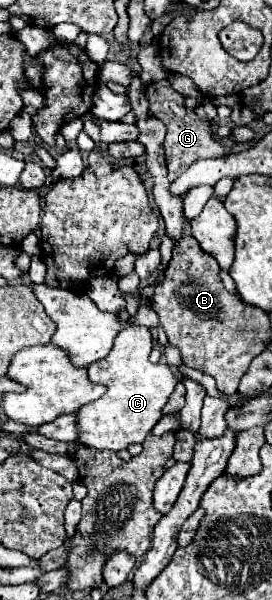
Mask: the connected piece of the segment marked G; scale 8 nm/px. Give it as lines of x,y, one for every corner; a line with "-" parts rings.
167,79
147,85
145,93
147,93
147,101
149,101
149,113
155,115
157,119
161,119
167,127
167,137
165,137
163,147
165,147
165,159
167,159
167,169
169,169
169,181
175,181
183,171
187,171
187,167
191,163
195,163
199,159
225,155
225,147
211,133
211,123
201,121
191,109
185,109
185,105
183,105
185,97
181,93
177,93

